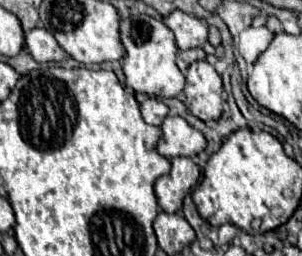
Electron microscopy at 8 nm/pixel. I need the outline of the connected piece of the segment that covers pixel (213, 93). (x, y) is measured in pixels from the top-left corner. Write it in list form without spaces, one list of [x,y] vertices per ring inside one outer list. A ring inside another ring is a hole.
[[[207,60],[189,64],[185,84],[185,106],[203,122],[219,120],[223,114],[223,84],[221,76]]]

